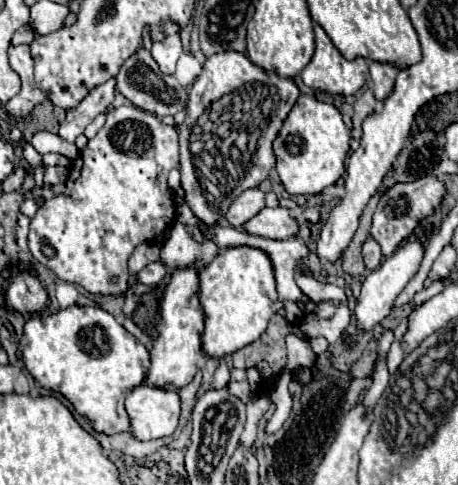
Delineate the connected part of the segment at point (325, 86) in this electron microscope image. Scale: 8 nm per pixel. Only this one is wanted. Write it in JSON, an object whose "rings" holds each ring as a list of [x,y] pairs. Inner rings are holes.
{"rings":[[[315,24],[315,54],[311,62],[301,70],[301,80],[305,82],[305,86],[323,90],[335,96],[351,96],[359,88],[363,88],[363,84],[367,82],[367,74],[369,74],[369,66],[365,58],[355,58],[355,60],[343,58],[341,52],[333,46],[329,36],[325,34],[325,30],[319,24]]]}

